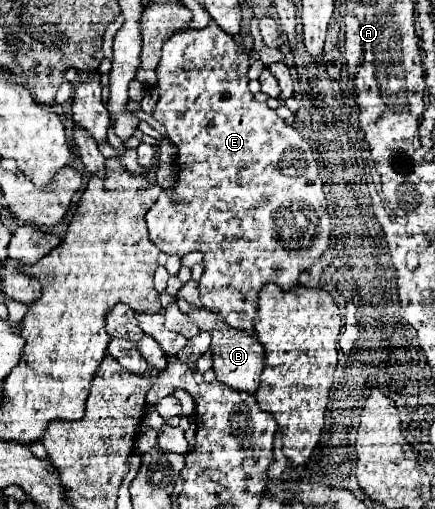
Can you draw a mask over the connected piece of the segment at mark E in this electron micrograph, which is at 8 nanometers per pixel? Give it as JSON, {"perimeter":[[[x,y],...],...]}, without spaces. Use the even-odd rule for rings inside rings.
{"perimeter":[[[214,21],[202,31],[188,29],[186,33],[176,33],[164,43],[158,65],[160,99],[152,117],[166,127],[170,141],[178,149],[174,163],[180,171],[174,195],[180,203],[174,205],[162,193],[146,213],[146,223],[150,241],[162,253],[178,257],[194,249],[204,253],[206,271],[200,279],[202,305],[218,313],[234,329],[254,335],[252,323],[258,291],[267,283],[280,285],[284,291],[298,283],[298,275],[318,259],[322,249],[328,249],[326,237],[330,245],[330,211],[326,209],[326,197],[322,197],[326,177],[320,171],[320,159],[292,125],[286,125],[268,105],[254,101],[248,89],[248,67],[244,49]],[[288,233],[310,233],[310,237],[294,253],[288,245]]]}

